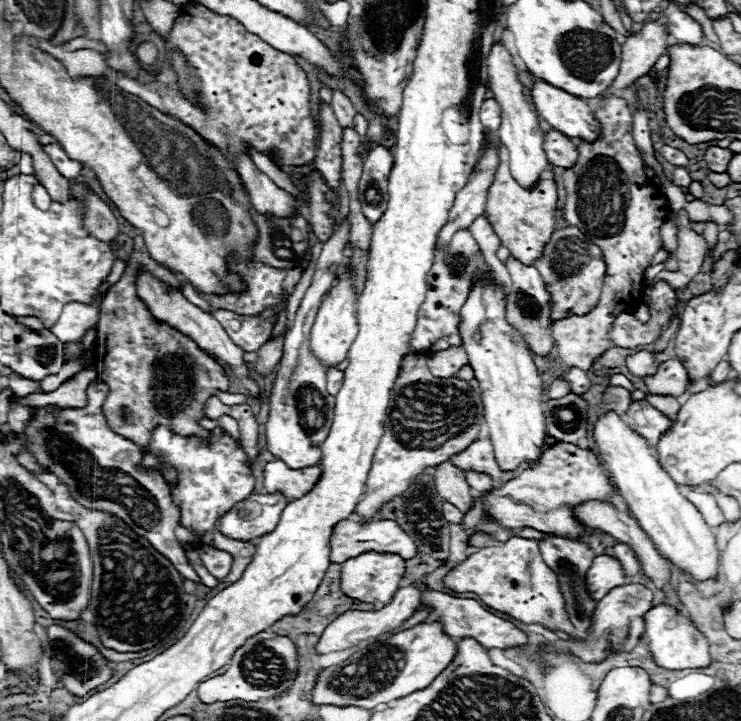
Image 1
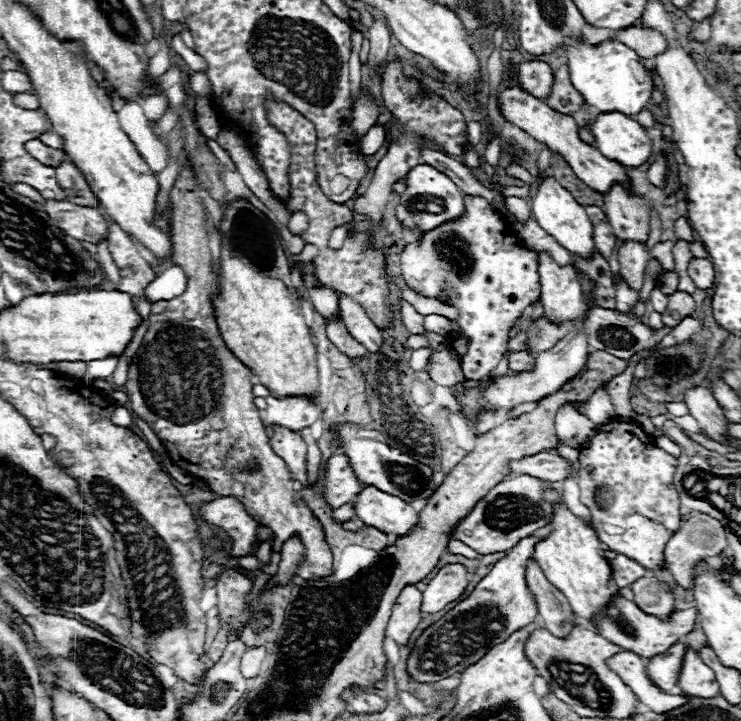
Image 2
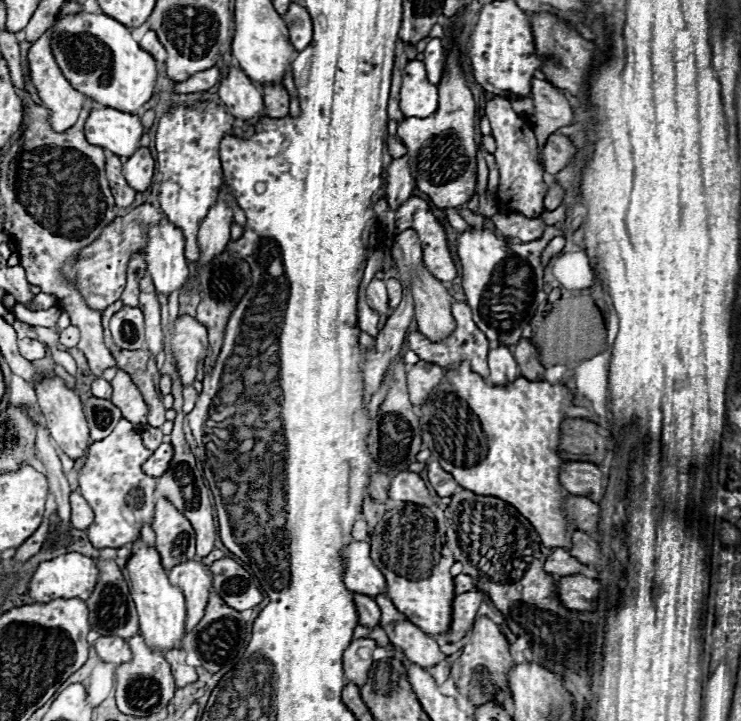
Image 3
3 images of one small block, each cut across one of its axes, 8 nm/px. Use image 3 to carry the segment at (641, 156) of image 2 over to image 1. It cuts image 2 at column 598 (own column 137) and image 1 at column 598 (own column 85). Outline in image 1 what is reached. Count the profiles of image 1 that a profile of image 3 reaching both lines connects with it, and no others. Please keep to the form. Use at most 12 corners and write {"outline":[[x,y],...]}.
{"outline":[[534,80],[534,110],[550,128],[588,142],[600,126],[592,110],[544,80]]}

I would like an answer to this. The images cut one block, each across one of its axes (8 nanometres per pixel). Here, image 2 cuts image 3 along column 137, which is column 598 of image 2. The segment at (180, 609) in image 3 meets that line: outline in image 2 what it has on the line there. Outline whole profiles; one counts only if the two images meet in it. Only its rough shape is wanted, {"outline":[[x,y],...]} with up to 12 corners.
{"outline":[[564,504],[534,560],[580,618],[616,594],[596,532]]}

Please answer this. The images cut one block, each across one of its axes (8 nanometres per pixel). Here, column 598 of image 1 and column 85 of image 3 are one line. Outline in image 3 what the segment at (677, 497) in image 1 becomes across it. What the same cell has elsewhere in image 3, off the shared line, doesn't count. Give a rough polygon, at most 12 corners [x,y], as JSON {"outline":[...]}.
{"outline":[[58,376],[36,384],[52,440],[84,458],[90,430],[80,396]]}

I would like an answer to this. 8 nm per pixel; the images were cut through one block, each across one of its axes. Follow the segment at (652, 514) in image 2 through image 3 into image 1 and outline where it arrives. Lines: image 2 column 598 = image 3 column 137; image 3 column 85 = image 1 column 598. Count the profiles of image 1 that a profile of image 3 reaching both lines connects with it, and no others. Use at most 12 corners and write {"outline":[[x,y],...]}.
{"outline":[[558,442],[482,494],[484,516],[578,538],[570,508],[612,500],[596,454]]}

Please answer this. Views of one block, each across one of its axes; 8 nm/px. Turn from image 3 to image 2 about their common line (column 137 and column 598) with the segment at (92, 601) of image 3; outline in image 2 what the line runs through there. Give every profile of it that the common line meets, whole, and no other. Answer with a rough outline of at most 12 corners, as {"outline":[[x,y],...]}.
{"outline":[[624,596],[592,618],[596,632],[642,658],[684,638],[698,612],[660,620]]}

